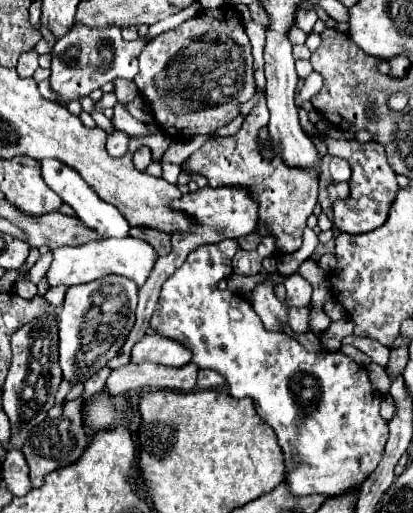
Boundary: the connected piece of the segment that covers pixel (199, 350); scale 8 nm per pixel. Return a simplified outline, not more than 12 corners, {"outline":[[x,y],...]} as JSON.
{"outline":[[236,238],[164,282],[150,326],[252,398],[294,496],[362,484],[388,440],[366,370],[220,290]]}

